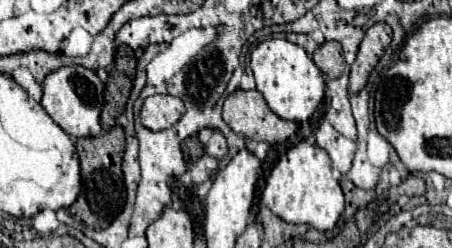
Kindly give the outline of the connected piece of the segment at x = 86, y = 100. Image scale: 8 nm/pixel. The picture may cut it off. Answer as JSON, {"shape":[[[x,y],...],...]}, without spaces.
{"shape":[[[65,66],[55,72],[51,72],[43,82],[43,98],[41,106],[45,112],[73,138],[89,138],[89,136],[101,136],[101,124],[99,114],[103,108],[103,90],[99,76],[83,66]]]}

